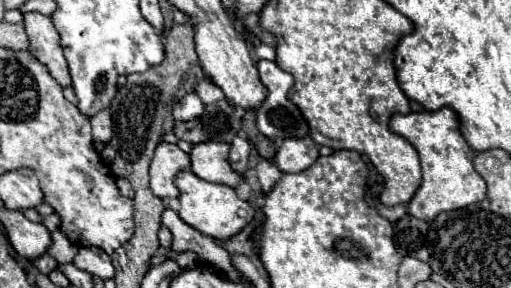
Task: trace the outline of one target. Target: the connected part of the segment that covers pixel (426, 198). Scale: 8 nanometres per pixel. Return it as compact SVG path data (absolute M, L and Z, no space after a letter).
M440 108L436 112L412 112L394 114L390 120L392 132L404 136L420 156L422 186L408 204L408 212L416 218L432 222L440 212L460 210L464 206L482 202L486 198L486 182L474 170L474 152L460 132L460 118L452 108Z

